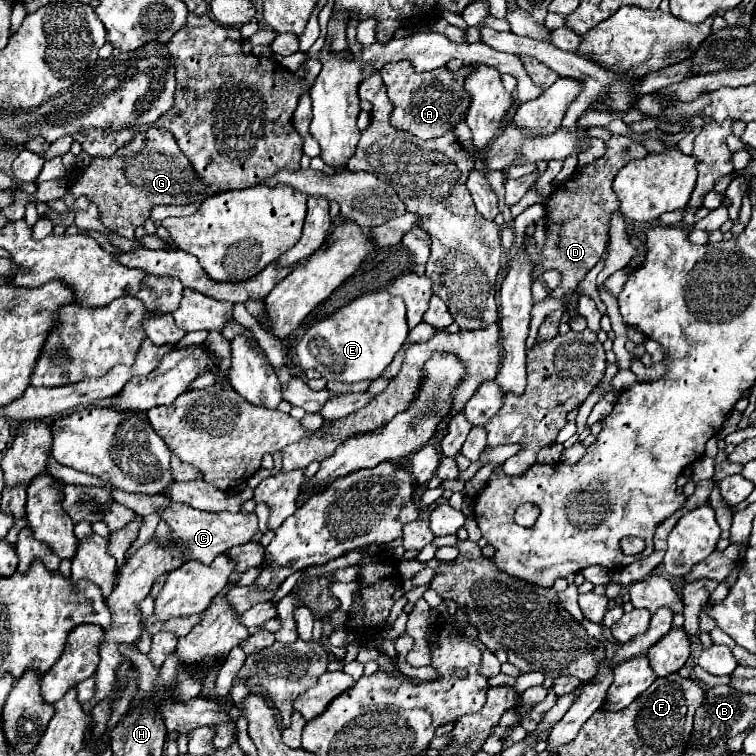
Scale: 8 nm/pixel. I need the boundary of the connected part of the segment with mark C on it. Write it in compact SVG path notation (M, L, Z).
M172 502L166 508L158 508L160 518L170 526L172 532L172 542L190 558L198 560L202 564L210 564L218 554L224 554L232 546L246 544L254 532L258 530L258 518L256 514L212 514L212 512L202 512L196 510L188 504L178 504Z

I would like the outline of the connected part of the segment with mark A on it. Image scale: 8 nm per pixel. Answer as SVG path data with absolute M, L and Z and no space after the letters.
M400 60L384 66L380 74L388 88L388 98L394 104L390 114L390 124L394 128L410 132L422 140L430 140L454 130L456 124L466 118L470 108L470 94L464 90L464 80L468 74L472 74L470 66L462 66L456 72L444 66L430 72L416 72L408 60Z

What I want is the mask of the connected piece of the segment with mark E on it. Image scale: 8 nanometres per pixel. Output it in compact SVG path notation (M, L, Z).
M380 290L364 294L328 318L318 320L298 342L296 356L302 370L312 368L318 370L326 380L354 384L360 380L376 380L394 360L406 336L408 324L404 300Z

